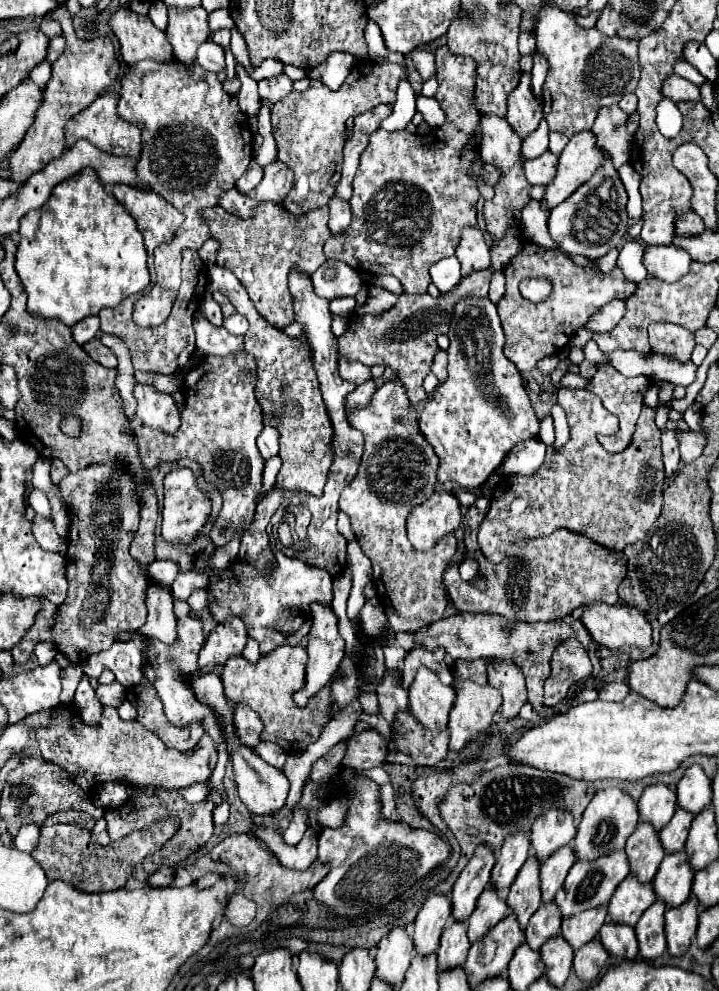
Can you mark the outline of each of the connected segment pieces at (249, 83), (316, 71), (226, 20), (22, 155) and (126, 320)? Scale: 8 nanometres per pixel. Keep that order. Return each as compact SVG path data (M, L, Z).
M236 67L236 75L238 75L240 83L242 83L240 93L236 95L236 99L238 99L240 107L242 107L242 111L250 117L250 115L254 115L258 111L258 101L260 101L258 93L256 93L256 81L250 79L250 75L244 71L244 67Z
M334 53L334 55L330 55L330 59L326 59L326 63L320 63L318 67L312 67L310 71L306 71L306 75L310 79L320 79L330 89L338 89L342 85L342 81L348 77L354 63L356 63L356 59L352 55Z
M218 9L218 11L212 11L208 15L208 27L210 27L210 35L218 29L232 29L234 23L232 23L232 17L228 13L228 9Z
M58 7L54 13L50 13L52 19L56 19L62 27L66 47L58 61L52 65L52 77L48 85L44 87L44 101L38 109L38 117L26 131L22 143L18 145L16 151L10 155L10 177L16 183L24 183L32 173L44 169L44 165L56 157L62 155L64 151L64 125L70 117L74 117L78 111L88 107L98 95L102 95L106 89L112 87L114 79L118 77L120 63L114 53L114 45L108 37L98 37L92 41L82 41L74 35L72 23L68 21L68 9Z
M182 251L182 285L180 285L180 293L176 297L176 305L172 307L170 317L154 329L144 329L138 327L132 321L132 303L134 303L134 295L126 297L118 307L114 309L102 309L98 313L100 317L100 331L106 335L116 335L120 337L132 357L132 365L134 369L140 371L150 371L150 373L162 373L162 375L172 375L174 371L178 371L180 367L184 367L190 361L192 351L196 349L194 345L194 329L192 329L192 319L196 309L200 307L200 297L206 289L206 265L200 261L196 251Z

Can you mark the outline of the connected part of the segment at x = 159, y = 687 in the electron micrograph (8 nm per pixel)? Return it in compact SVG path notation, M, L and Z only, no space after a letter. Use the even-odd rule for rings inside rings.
M174 599L174 613L176 613L176 619L178 619L178 639L176 639L174 647L166 647L166 643L162 643L162 641L148 639L146 651L142 651L142 655L144 655L142 673L156 687L158 697L164 703L164 713L166 713L168 721L176 727L184 727L190 721L196 721L196 719L204 721L210 715L210 707L200 703L196 699L194 691L190 691L188 679L194 679L194 675L200 675L200 673L210 673L212 667L200 667L198 665L198 651L204 643L200 619L196 619L192 615L188 603L180 601L180 599Z

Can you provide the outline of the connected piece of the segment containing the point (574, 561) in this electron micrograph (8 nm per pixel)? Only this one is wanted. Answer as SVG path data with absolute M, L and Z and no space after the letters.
M472 505L464 515L464 559L478 561L478 573L486 579L486 589L480 591L470 581L462 581L458 563L450 565L444 573L444 587L454 607L460 613L490 613L500 615L508 623L518 621L554 621L572 615L586 603L600 601L614 605L618 601L618 585L626 577L624 553L598 547L586 535L558 529L546 537L516 541L502 563L490 563L478 547L476 535L484 515Z

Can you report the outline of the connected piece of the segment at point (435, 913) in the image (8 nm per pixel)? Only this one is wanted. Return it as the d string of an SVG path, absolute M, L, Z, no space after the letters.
M440 893L440 895L430 895L422 909L418 911L418 917L414 919L414 947L420 955L428 955L438 949L440 943L440 933L450 919L452 913L452 903L450 897Z

